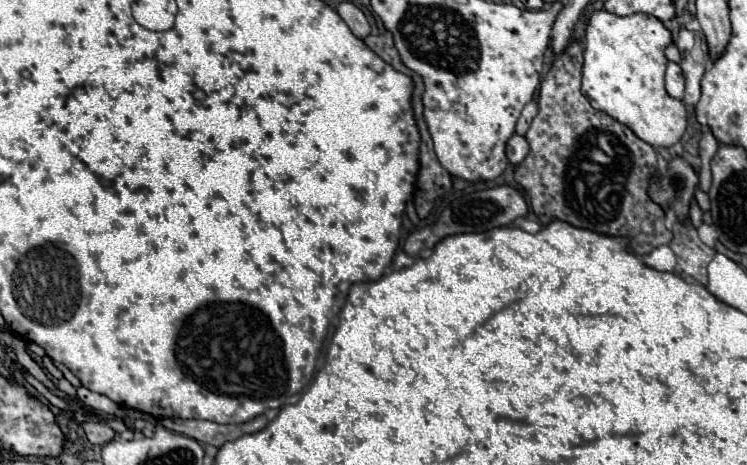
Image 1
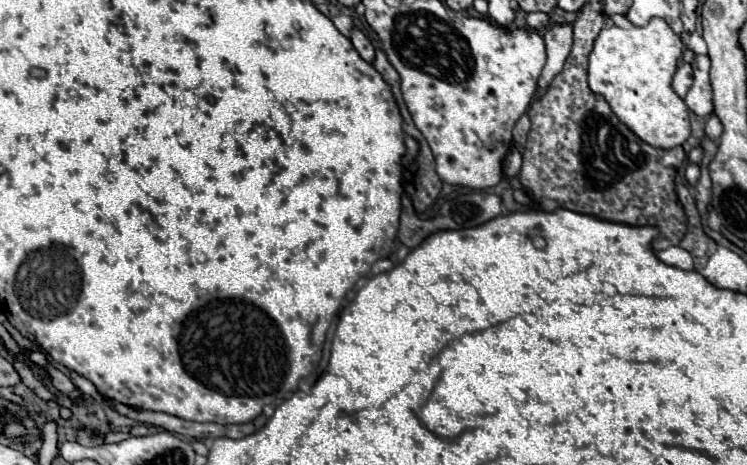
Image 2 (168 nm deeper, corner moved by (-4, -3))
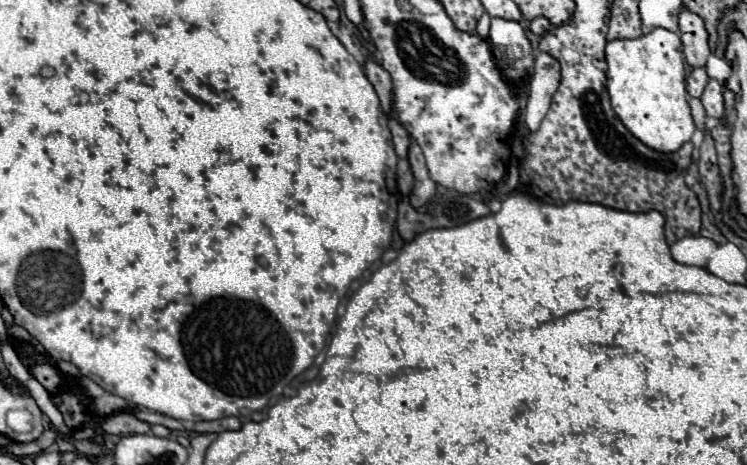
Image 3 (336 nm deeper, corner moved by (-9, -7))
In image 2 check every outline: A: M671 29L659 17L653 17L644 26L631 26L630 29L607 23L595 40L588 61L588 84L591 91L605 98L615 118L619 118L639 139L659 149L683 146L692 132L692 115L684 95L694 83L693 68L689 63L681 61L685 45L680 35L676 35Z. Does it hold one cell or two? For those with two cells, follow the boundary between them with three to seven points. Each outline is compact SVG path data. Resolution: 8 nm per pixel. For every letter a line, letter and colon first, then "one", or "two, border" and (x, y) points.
A: two, border (680, 60), (672, 76), (671, 85), (683, 98)

